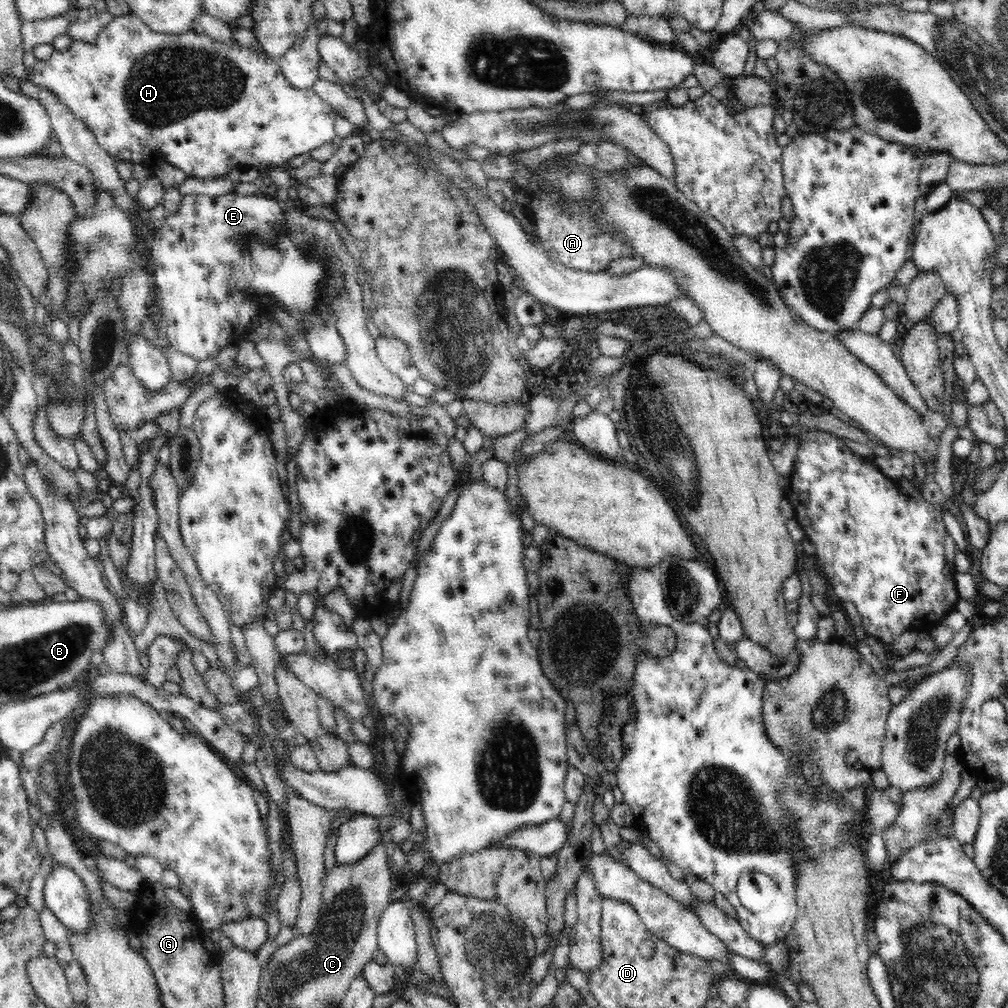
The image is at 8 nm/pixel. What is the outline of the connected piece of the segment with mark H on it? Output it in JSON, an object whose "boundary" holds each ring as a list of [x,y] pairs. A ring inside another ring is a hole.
{"boundary":[[[127,13],[123,16],[116,16],[110,23],[106,23],[102,30],[98,32],[96,42],[74,41],[70,48],[62,51],[55,51],[46,62],[36,61],[35,65],[27,70],[25,84],[32,83],[37,88],[42,88],[47,92],[50,90],[56,96],[58,102],[73,115],[74,118],[84,122],[86,127],[94,133],[98,144],[111,154],[116,160],[126,160],[133,164],[148,164],[151,157],[162,158],[167,165],[183,170],[188,177],[216,178],[216,176],[227,175],[232,168],[244,166],[285,166],[285,164],[300,154],[308,154],[324,144],[330,144],[335,137],[334,122],[338,113],[332,110],[313,88],[296,89],[288,83],[288,79],[282,72],[282,67],[274,57],[257,52],[252,48],[234,44],[225,44],[218,40],[213,40],[206,34],[188,33],[183,37],[169,37],[168,34],[156,34],[144,24],[134,13]]]}

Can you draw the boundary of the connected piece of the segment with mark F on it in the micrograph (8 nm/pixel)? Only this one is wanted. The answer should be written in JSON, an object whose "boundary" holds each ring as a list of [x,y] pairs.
{"boundary":[[[810,429],[808,432],[801,431],[799,444],[800,448],[798,448],[796,464],[794,464],[793,473],[789,477],[790,484],[786,492],[786,499],[790,504],[790,511],[793,513],[794,519],[798,520],[800,527],[806,532],[806,538],[810,538],[810,542],[816,544],[809,555],[815,557],[820,563],[820,571],[827,578],[833,597],[839,602],[852,602],[856,606],[858,614],[860,614],[862,620],[861,628],[863,628],[866,638],[875,638],[888,650],[892,646],[892,642],[898,639],[898,636],[906,630],[916,630],[918,633],[930,631],[946,617],[950,610],[956,609],[960,599],[956,589],[954,573],[949,571],[948,562],[944,555],[943,539],[947,534],[947,529],[941,520],[941,513],[926,500],[912,500],[902,493],[897,486],[896,480],[890,479],[888,475],[883,474],[871,459],[855,454],[846,446],[846,442],[842,437],[821,430]]]}

